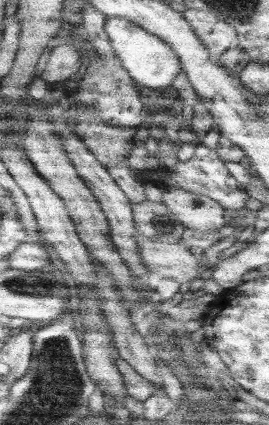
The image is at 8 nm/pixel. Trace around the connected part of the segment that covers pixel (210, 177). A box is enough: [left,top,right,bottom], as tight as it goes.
[158,146,248,216]

